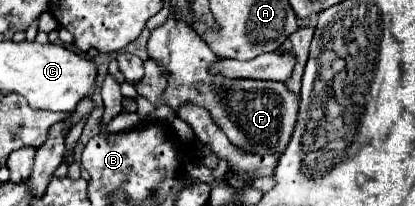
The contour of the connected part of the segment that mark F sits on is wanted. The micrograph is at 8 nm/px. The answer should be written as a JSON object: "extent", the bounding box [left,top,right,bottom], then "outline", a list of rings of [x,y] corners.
{"extent":[148,16,298,154],"outline":[[[174,16],[164,26],[152,30],[148,40],[148,56],[160,60],[168,70],[168,86],[160,100],[178,112],[184,104],[196,104],[210,112],[214,124],[228,136],[228,140],[250,154],[282,154],[290,142],[296,114],[298,96],[286,88],[284,82],[266,80],[234,80],[210,70],[212,64],[220,62],[210,46],[184,22],[176,22]]]}

